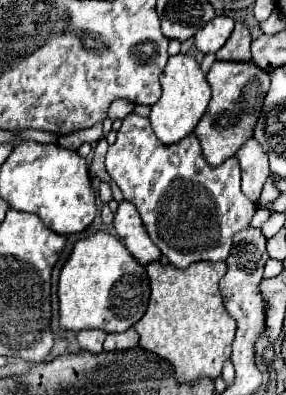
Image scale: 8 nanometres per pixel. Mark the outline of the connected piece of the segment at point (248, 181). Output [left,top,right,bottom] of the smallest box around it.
[237,137,269,201]

